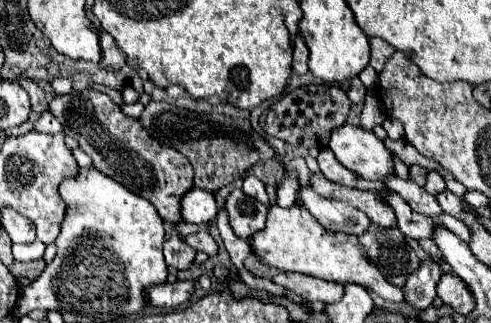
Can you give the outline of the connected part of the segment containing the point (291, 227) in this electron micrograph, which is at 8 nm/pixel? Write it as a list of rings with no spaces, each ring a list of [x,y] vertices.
[[[296,202],[292,208],[282,208],[278,204],[270,206],[266,228],[256,232],[252,236],[252,250],[260,256],[260,260],[268,266],[274,266],[278,270],[288,272],[302,272],[310,274],[322,280],[340,282],[340,284],[360,284],[368,290],[374,290],[378,296],[382,296],[388,302],[406,302],[402,288],[392,286],[382,272],[364,256],[362,246],[358,246],[354,234],[344,232],[330,232]]]

